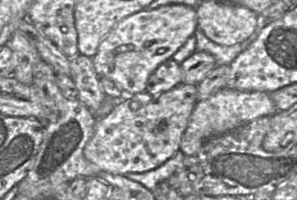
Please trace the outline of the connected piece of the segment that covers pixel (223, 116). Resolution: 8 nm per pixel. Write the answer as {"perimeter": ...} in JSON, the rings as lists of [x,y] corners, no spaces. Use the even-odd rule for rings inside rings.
{"perimeter":[[[221,89],[209,98],[196,102],[187,128],[182,135],[179,151],[185,156],[194,155],[208,139],[232,131],[257,118],[272,115],[276,111],[277,108],[269,93]]]}

